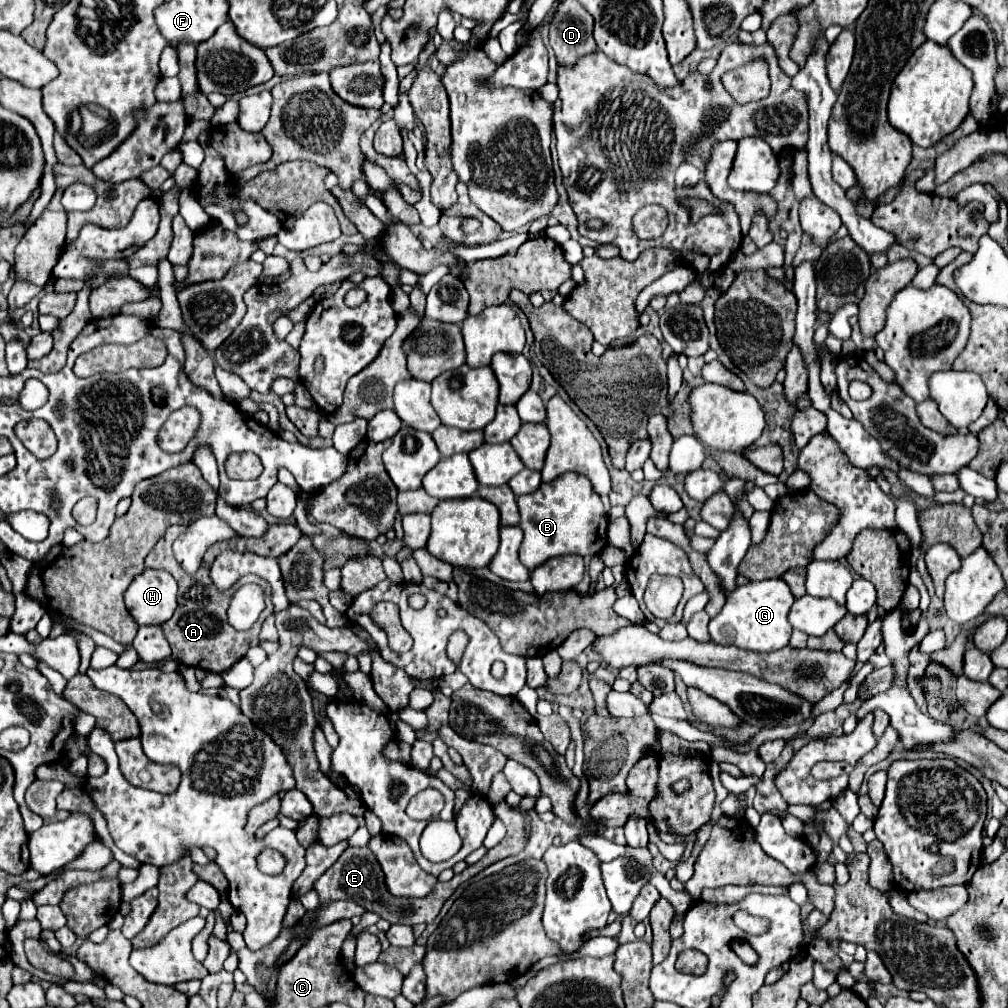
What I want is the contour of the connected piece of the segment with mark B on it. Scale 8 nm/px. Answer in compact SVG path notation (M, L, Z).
M563 473L555 481L543 483L535 493L517 497L517 505L521 511L519 527L525 533L519 559L529 571L551 557L567 553L597 555L607 545L607 511L583 475Z

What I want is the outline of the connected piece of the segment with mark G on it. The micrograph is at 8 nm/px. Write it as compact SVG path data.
M765 579L765 581L749 581L743 587L737 587L723 607L723 611L711 619L709 633L711 641L719 645L735 645L747 651L771 653L789 643L791 625L787 621L787 613L793 605L795 597L791 595L787 583L783 579Z

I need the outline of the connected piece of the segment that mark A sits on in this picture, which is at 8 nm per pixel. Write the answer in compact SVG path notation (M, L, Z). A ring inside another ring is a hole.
M171 525L167 529L167 533L161 537L161 541L153 547L153 551L147 555L145 559L145 565L151 567L151 569L165 569L169 571L175 581L179 583L179 595L177 595L177 609L173 613L173 617L169 621L165 621L161 627L163 627L163 633L173 649L173 659L175 661L181 661L183 665L187 667L201 667L209 673L223 673L227 669L231 669L253 645L259 643L257 635L259 635L259 627L261 623L257 621L257 625L253 625L253 629L241 633L237 629L233 629L227 621L227 607L229 607L229 601L233 597L233 593L245 585L247 581L237 581L233 589L229 589L227 593L219 593L213 585L211 585L211 579L209 579L209 567L211 563L215 561L215 557L219 553L223 553L225 549L237 549L237 551L253 551L253 553L263 553L263 555L269 555L269 551L265 553L263 549L259 549L257 545L253 545L253 549L249 549L249 539L235 539L235 541L223 541L223 543L215 543L207 549L205 557L203 557L203 565L201 569L197 571L195 577L189 577L181 567L179 563L175 561L173 557L173 551L171 551L171 543L185 531L185 525Z

